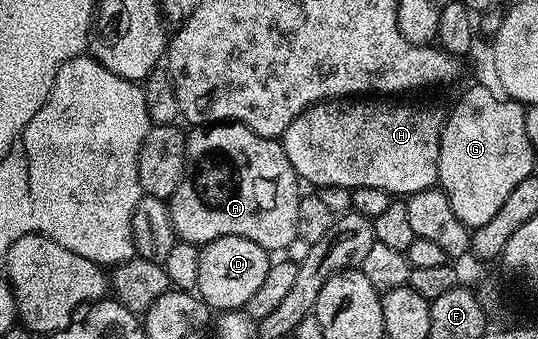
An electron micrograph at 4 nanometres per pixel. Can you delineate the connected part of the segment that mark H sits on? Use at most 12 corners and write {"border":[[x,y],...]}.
{"border":[[313,104],[282,137],[305,185],[437,187],[445,113]]}

